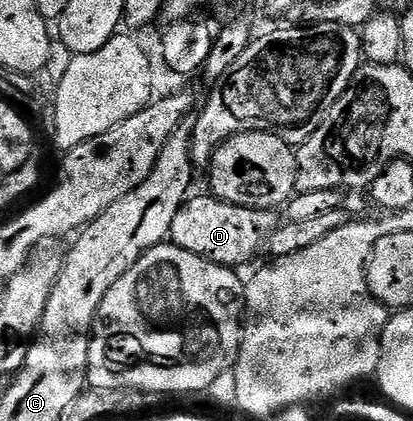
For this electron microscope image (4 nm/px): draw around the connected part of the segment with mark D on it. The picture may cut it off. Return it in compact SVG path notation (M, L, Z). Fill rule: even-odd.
M211 193L193 194L185 199L174 217L170 241L175 247L186 249L211 263L240 269L267 244L268 236L278 225L277 212L259 207L243 207L216 198Z

